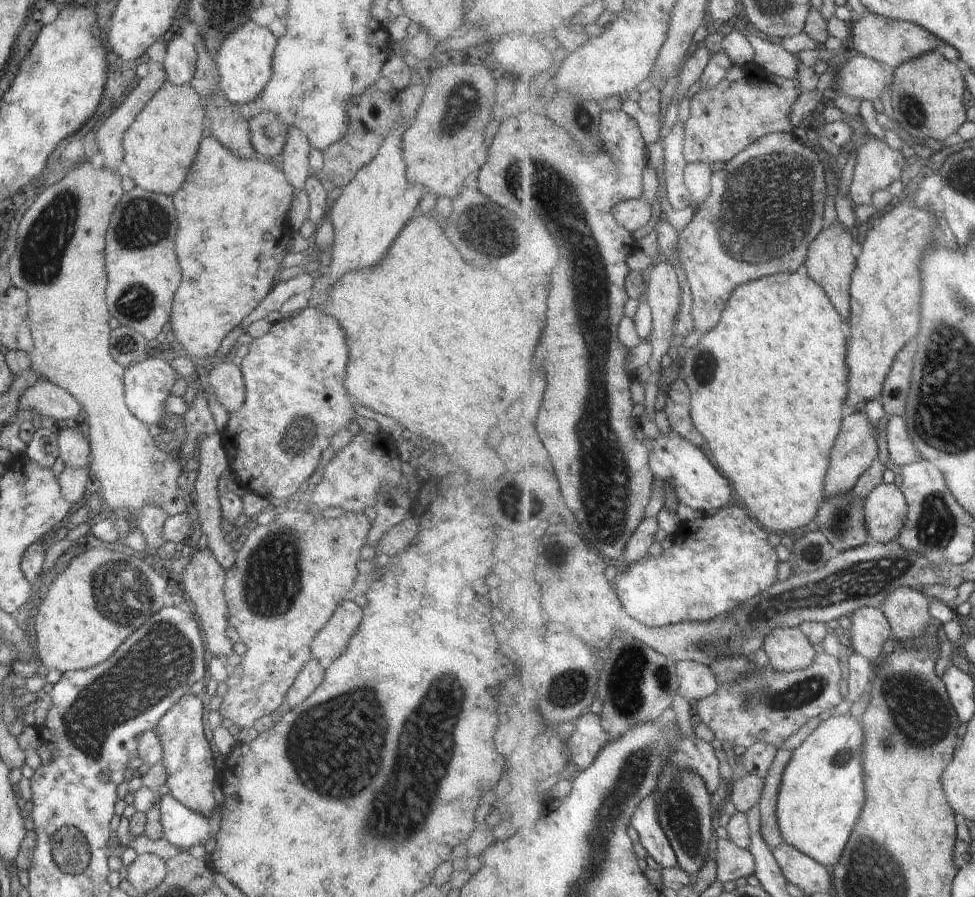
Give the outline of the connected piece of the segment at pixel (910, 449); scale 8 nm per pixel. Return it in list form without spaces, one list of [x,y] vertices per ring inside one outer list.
[[[905,416],[891,417],[886,426],[886,434],[890,458],[900,469],[923,459],[916,442],[910,436]]]

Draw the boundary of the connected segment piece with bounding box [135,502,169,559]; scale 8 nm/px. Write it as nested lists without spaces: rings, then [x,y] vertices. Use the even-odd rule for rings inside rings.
[[[146,502],[139,510],[136,528],[144,535],[146,540],[145,557],[148,559],[156,556],[157,550],[165,542],[162,538],[162,527],[166,522],[166,512],[152,502]]]

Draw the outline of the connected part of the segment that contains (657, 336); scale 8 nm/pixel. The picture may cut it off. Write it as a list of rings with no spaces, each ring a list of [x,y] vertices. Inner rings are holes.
[[[660,258],[654,267],[647,299],[654,315],[654,332],[650,341],[656,352],[662,352],[666,362],[669,358],[664,352],[673,351],[672,340],[684,303],[684,286],[678,268],[670,260]]]

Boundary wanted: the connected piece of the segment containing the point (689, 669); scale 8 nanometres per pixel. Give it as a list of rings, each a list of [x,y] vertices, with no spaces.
[[[679,661],[679,692],[695,707],[701,700],[718,692],[720,686],[711,666],[701,661]]]

